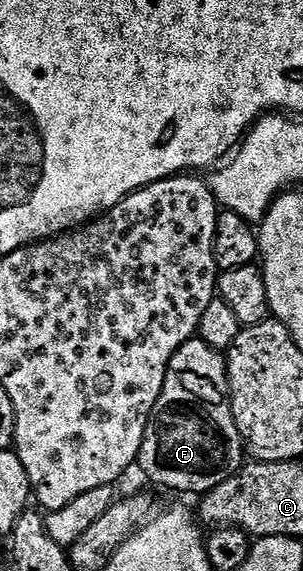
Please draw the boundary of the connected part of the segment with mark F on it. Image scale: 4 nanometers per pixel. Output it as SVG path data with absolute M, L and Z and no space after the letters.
M199 337L188 339L171 357L153 415L141 442L139 468L153 483L169 491L204 493L223 485L247 462L229 400L226 356Z

